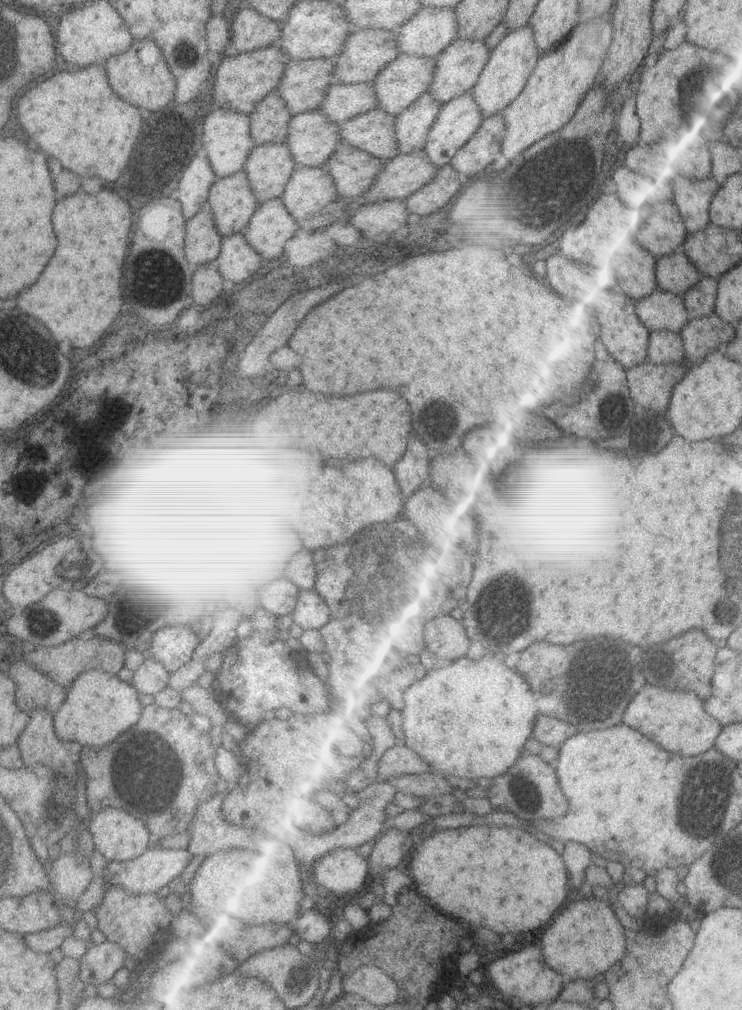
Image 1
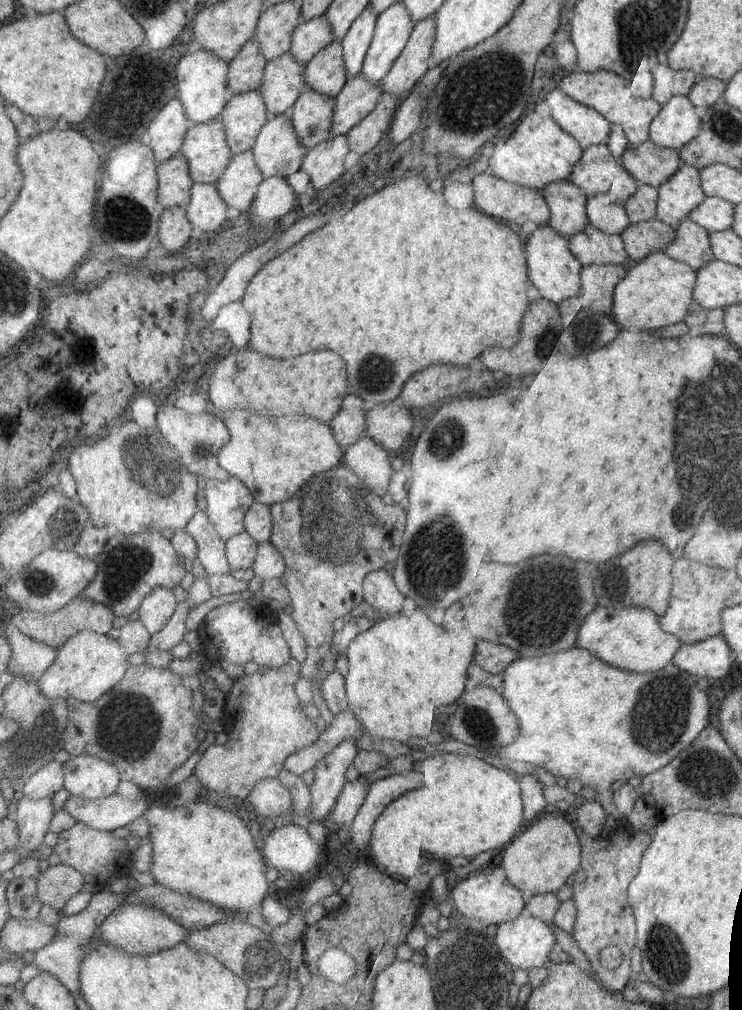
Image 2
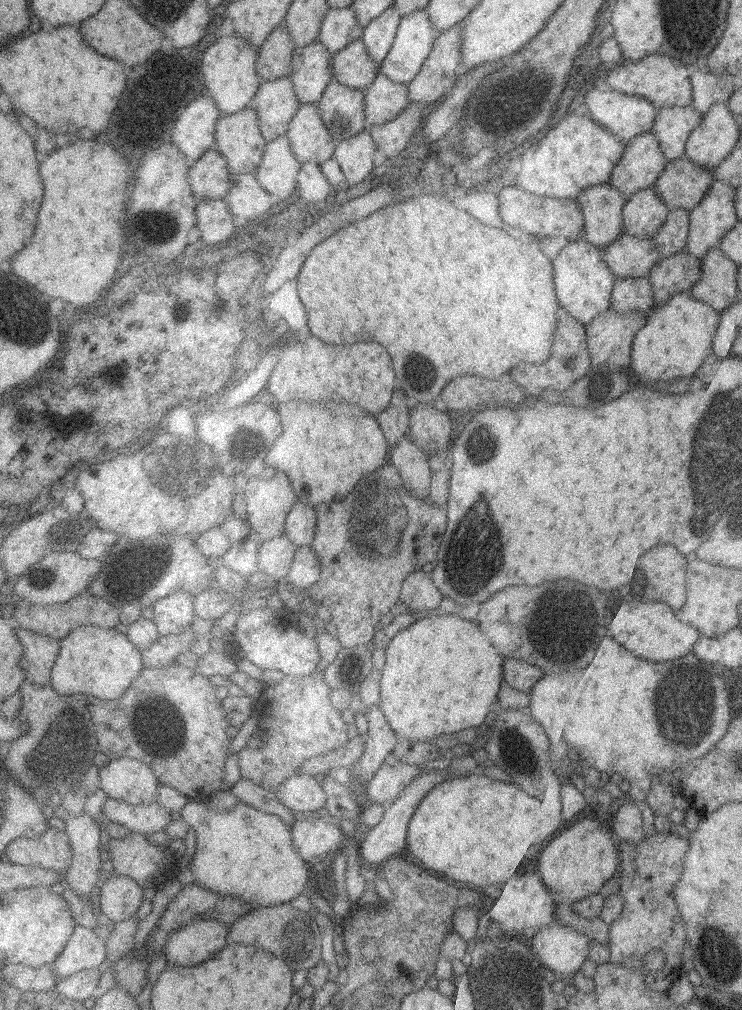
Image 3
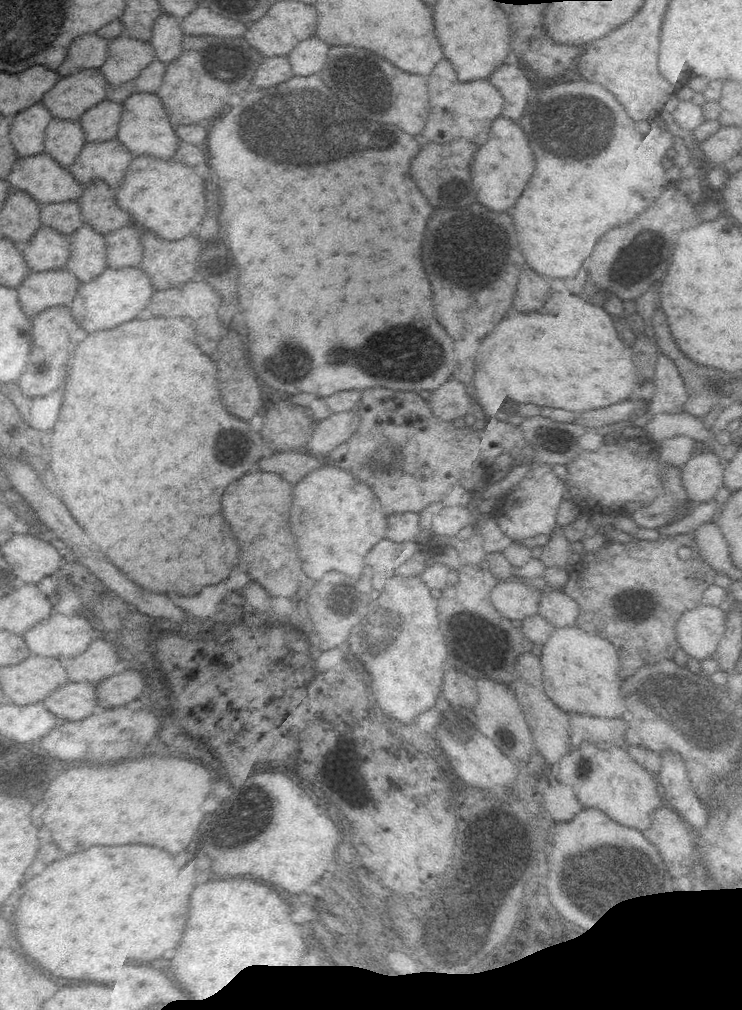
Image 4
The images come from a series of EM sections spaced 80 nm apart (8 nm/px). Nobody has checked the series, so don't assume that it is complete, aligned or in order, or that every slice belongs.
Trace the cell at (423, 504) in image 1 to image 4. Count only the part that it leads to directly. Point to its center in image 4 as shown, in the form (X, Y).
(331, 431)

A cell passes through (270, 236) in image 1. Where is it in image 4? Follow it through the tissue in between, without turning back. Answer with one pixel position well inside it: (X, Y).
(68, 636)

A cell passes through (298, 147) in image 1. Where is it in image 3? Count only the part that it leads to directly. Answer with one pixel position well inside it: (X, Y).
(313, 68)

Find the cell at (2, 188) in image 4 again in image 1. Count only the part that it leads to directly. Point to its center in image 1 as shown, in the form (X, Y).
(740, 199)

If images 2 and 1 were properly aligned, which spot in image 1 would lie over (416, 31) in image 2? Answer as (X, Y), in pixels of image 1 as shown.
(494, 118)

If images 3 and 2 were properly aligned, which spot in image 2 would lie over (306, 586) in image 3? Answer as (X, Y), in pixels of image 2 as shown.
(273, 579)

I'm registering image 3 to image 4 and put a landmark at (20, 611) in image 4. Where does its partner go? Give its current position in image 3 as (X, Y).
(314, 134)

